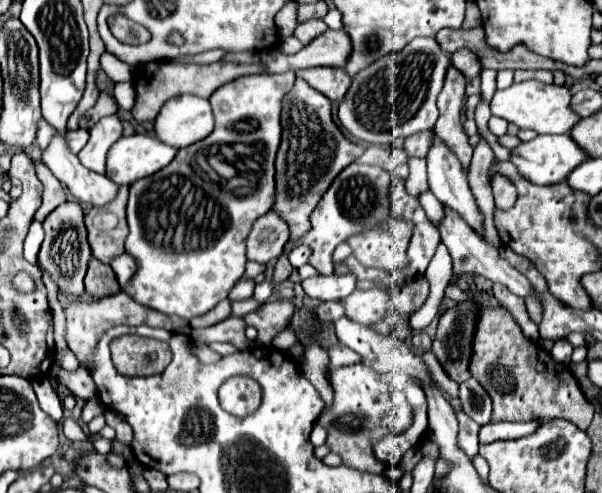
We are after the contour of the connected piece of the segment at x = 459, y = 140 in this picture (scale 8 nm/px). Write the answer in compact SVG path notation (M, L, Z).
M449 67L445 85L437 97L439 121L435 123L435 135L455 153L455 157L459 157L463 171L469 169L471 155L473 155L473 147L469 145L469 137L461 125L461 109L465 103L465 83L467 83L465 77L455 67Z

